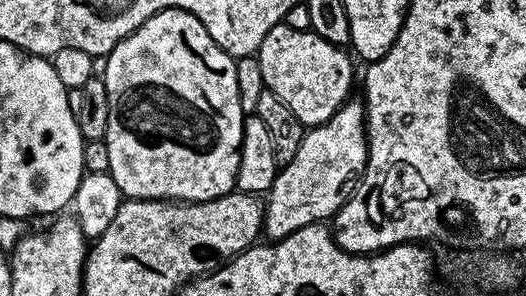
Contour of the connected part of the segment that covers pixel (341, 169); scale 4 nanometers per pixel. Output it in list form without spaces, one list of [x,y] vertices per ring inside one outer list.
[[[351,98],[324,124],[308,127],[293,162],[276,171],[271,191],[265,196],[263,232],[266,239],[271,242],[284,240],[305,226],[330,221],[341,206],[345,206],[366,168],[365,108],[358,99]]]

